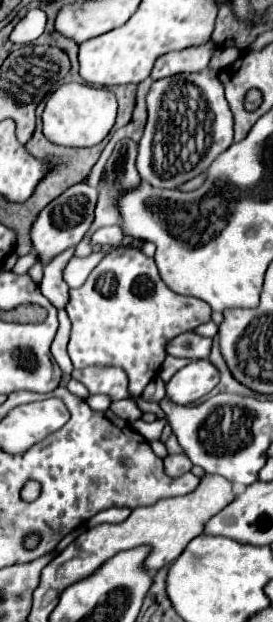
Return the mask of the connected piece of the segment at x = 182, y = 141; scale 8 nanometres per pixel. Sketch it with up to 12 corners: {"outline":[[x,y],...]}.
{"outline":[[217,70],[155,80],[137,172],[203,174],[233,144]]}

